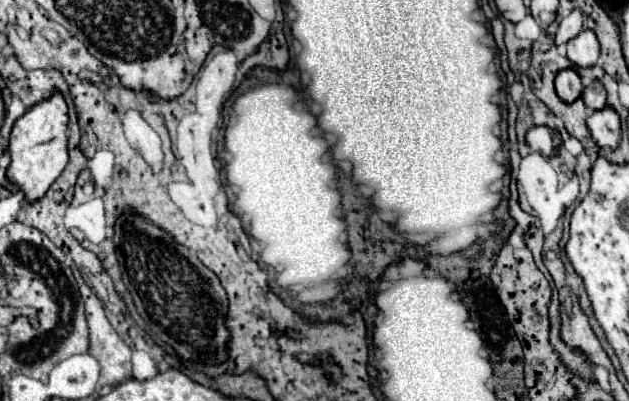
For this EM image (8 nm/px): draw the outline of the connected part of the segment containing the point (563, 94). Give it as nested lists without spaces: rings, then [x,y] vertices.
[[[568,68],[556,76],[556,92],[566,104],[572,104],[574,100],[580,98],[582,82],[580,82],[580,76],[576,74],[576,70]]]

